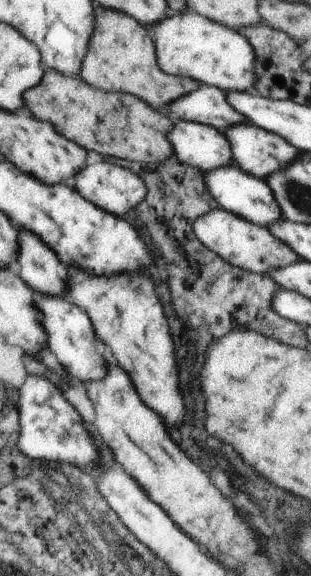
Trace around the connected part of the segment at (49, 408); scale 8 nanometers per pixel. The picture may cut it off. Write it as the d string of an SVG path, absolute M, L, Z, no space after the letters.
M29 375L27 384L20 390L20 402L17 407L22 427L18 446L33 458L71 464L99 480L102 451L102 446L98 443L99 434L96 429L89 427L81 412L65 397L61 388L50 382L47 377Z

